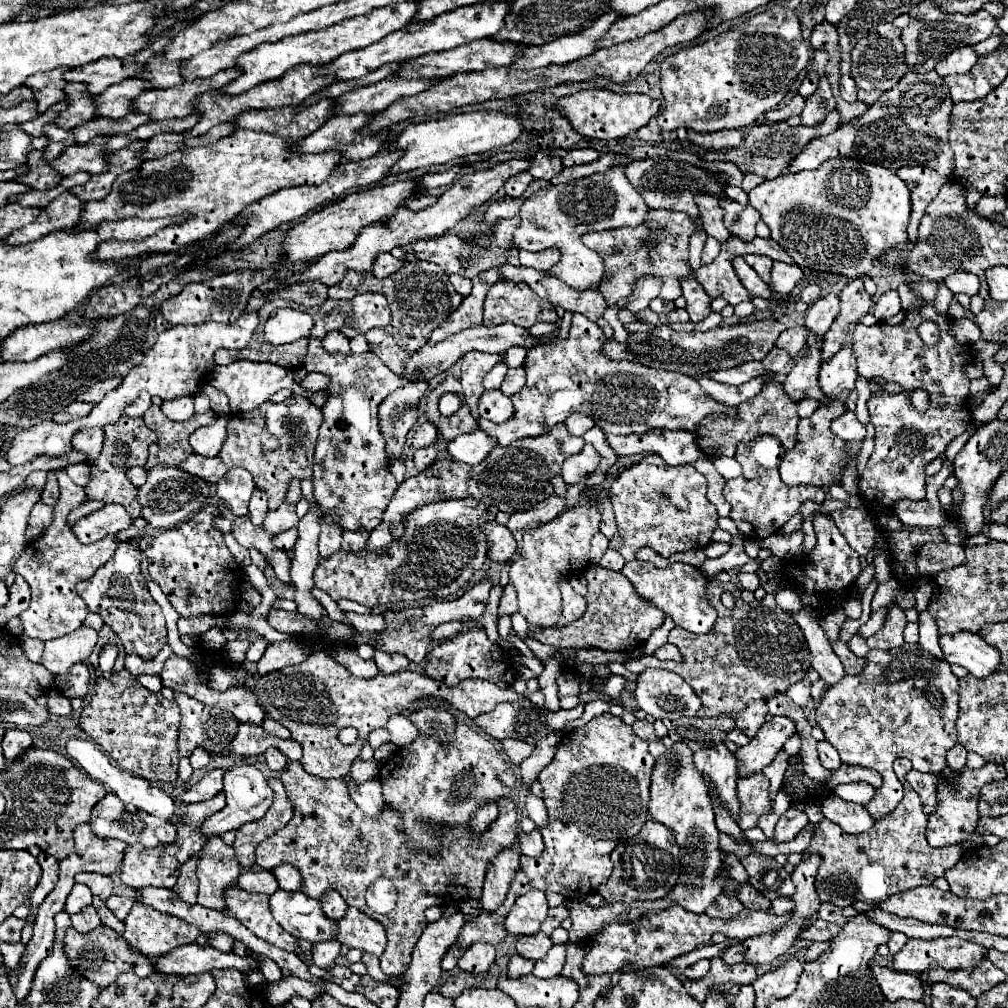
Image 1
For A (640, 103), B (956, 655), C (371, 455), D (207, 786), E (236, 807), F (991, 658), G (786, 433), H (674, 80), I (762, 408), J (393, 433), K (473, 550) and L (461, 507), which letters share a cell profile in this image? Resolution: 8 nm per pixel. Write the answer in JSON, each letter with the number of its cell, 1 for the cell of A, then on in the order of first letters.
{"A":1,"B":2,"C":3,"D":4,"E":5,"F":2,"G":6,"H":7,"I":6,"J":8,"K":9,"L":9}

